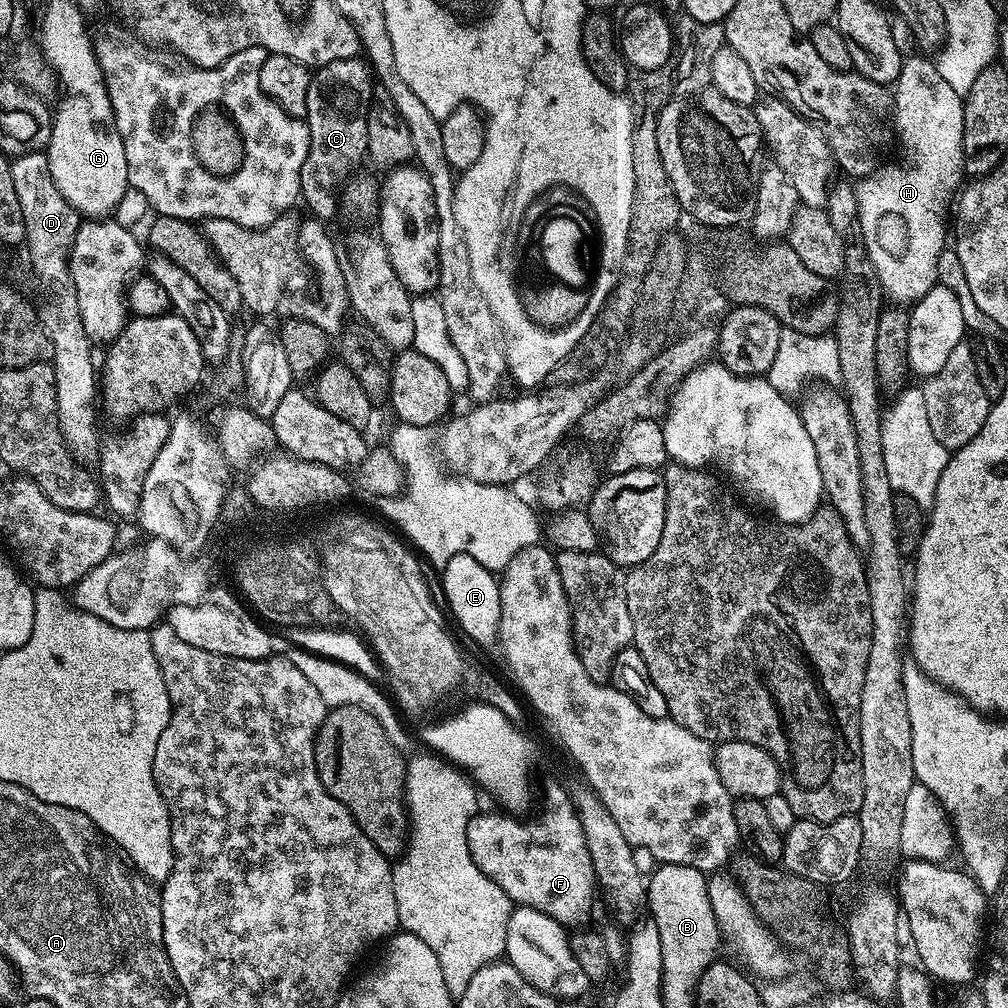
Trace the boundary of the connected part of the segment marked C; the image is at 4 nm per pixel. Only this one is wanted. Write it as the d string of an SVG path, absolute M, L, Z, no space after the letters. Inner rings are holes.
M360 56L330 62L312 72L310 90L306 94L306 123L310 130L310 150L302 162L300 200L308 203L313 217L325 222L338 212L338 193L345 180L357 169L360 159L368 155L368 118L366 105L373 99L372 72ZM324 92L328 104L324 104ZM365 103L365 104L364 104Z

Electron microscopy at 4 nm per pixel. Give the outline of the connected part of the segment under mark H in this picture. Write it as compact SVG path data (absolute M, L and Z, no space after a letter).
M908 54L904 56L904 65L900 71L900 77L898 77L894 85L892 120L894 121L894 136L895 139L896 136L900 139L900 148L904 151L904 157L901 158L900 164L892 164L889 168L881 167L875 174L865 176L855 181L854 187L856 189L856 197L858 198L858 222L860 223L859 239L863 240L864 245L866 246L870 262L874 262L876 277L878 278L881 288L884 290L885 297L887 297L889 301L895 302L897 305L912 306L938 283L936 279L936 275L938 274L938 254L942 254L946 247L946 241L944 241L943 212L946 211L947 208L949 211L950 200L948 204L948 195L950 195L952 191L955 193L957 189L961 187L962 179L960 180L960 176L963 177L965 175L964 101L961 93L956 92L954 86L950 86L950 82L946 82L946 78L942 78L942 74L936 66L935 59L929 58L924 54Z

